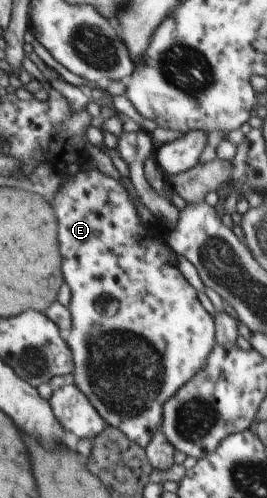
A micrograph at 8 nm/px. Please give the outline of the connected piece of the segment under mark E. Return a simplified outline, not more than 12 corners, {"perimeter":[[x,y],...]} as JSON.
{"perimeter":[[98,169],[61,181],[70,380],[145,448],[214,319]]}

